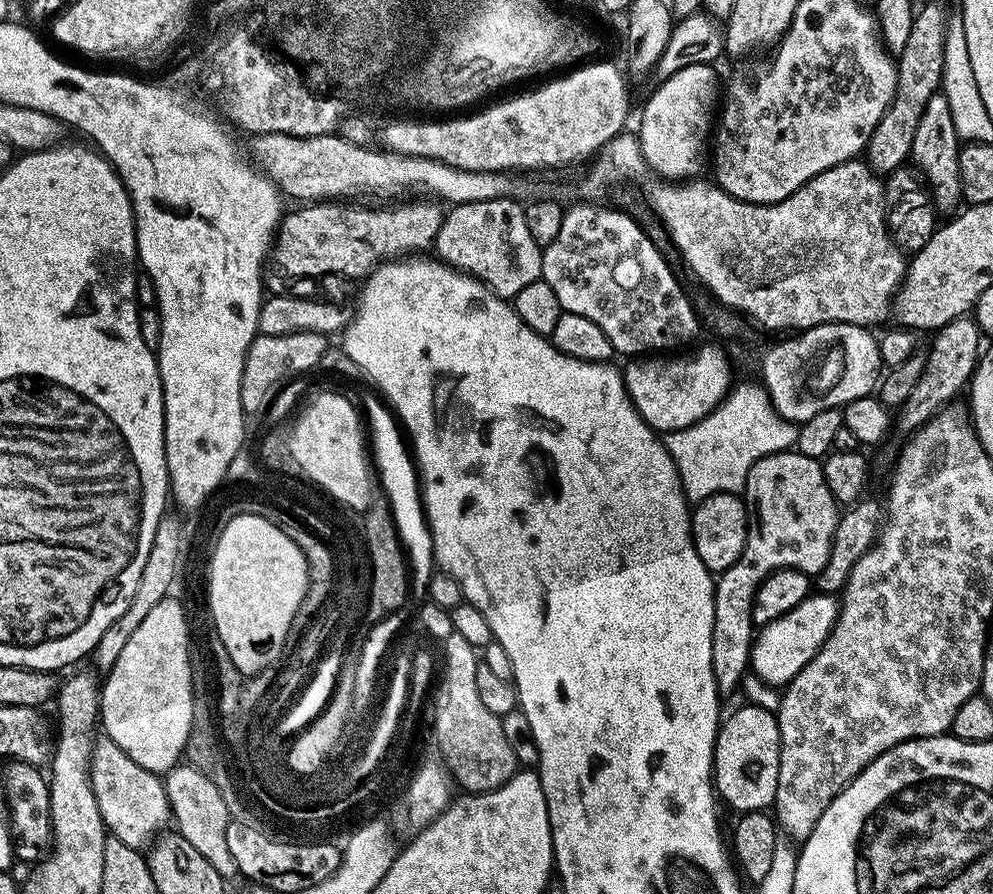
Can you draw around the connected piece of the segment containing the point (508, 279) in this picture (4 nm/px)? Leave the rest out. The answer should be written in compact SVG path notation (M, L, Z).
M511 198L455 205L451 209L452 212L449 211L444 217L444 225L434 245L435 255L443 263L457 268L459 272L476 277L496 296L501 296L509 302L515 301L516 296L526 290L526 286L534 286L534 282L544 279L544 249L538 242L534 242L534 237L530 235L524 209L523 203Z

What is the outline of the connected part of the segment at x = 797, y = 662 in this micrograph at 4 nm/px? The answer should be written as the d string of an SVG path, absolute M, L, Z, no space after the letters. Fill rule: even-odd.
M813 594L798 610L790 610L786 618L778 622L763 625L759 629L752 646L751 671L761 680L777 690L783 690L792 683L792 679L820 653L822 646L830 638L836 620L840 617L841 601L835 596Z

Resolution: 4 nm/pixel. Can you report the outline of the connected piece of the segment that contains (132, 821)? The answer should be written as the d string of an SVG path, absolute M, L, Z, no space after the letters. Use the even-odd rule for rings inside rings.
M107 738L97 739L93 743L90 767L94 798L98 798L98 810L102 810L102 818L109 833L115 839L126 842L126 846L147 849L173 819L172 803L168 801L165 781L157 773L138 766L134 758L130 758Z

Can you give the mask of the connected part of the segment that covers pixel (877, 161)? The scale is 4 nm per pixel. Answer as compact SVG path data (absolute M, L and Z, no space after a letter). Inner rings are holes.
M928 4L919 9L914 22L914 30L910 30L910 39L906 41L906 50L898 54L898 90L890 110L886 110L886 118L878 122L874 130L874 138L870 138L866 153L866 163L877 174L891 174L905 167L912 159L914 138L918 134L918 126L922 122L922 114L926 114L926 106L930 106L930 98L934 98L944 82L944 55L946 54L946 38L950 14L940 4Z

